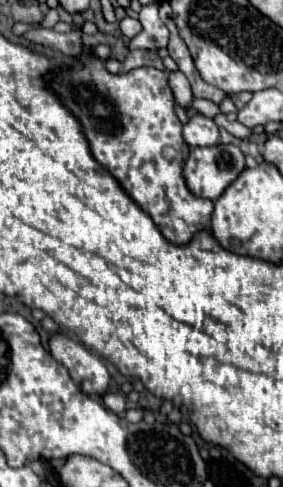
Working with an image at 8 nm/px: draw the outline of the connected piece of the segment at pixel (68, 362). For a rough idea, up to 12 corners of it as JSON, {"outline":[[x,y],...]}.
{"outline":[[67,335],[49,351],[85,395],[105,393],[109,373],[101,359]]}

